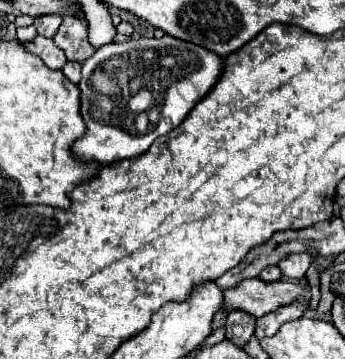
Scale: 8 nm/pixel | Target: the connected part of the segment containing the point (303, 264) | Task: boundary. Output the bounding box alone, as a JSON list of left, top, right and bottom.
[277,253,311,279]

